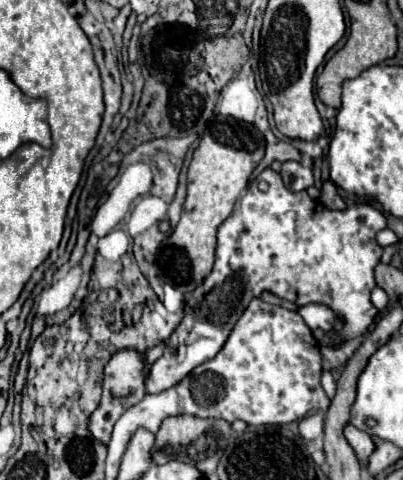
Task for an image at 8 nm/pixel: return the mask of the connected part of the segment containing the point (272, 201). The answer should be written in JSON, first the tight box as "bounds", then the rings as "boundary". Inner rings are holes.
{"bounds":[147,168,387,392],"boundary":[[[265,168],[247,186],[245,196],[239,200],[239,210],[221,224],[215,266],[211,274],[185,296],[185,316],[165,342],[161,358],[151,366],[147,392],[163,392],[185,378],[195,366],[211,360],[227,342],[231,328],[235,328],[247,304],[263,292],[273,292],[297,306],[329,306],[341,322],[339,330],[333,328],[327,332],[333,348],[367,334],[379,316],[369,296],[377,286],[373,268],[383,254],[375,236],[383,228],[387,228],[387,218],[381,210],[369,204],[353,204],[343,210],[327,208],[319,200],[313,200],[307,190],[291,192],[279,172]],[[181,334],[197,336],[187,344],[183,360],[179,356]]]}

